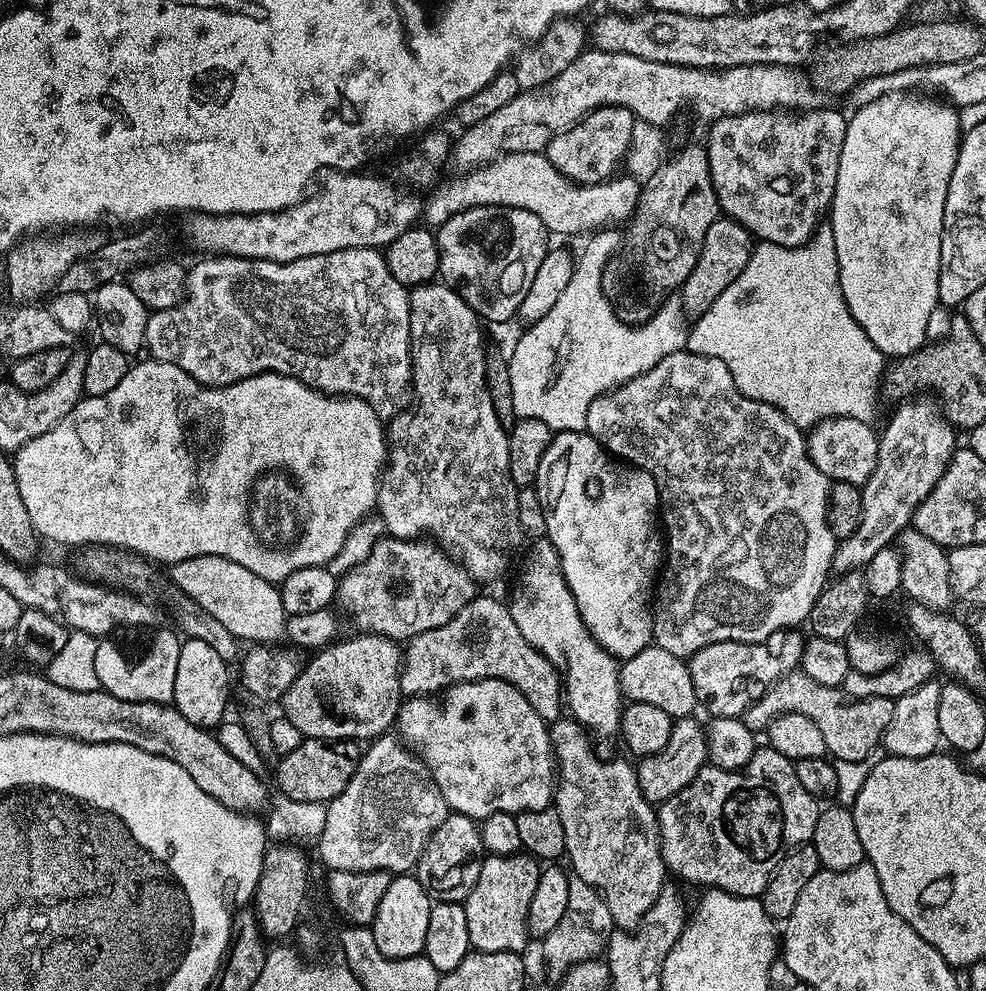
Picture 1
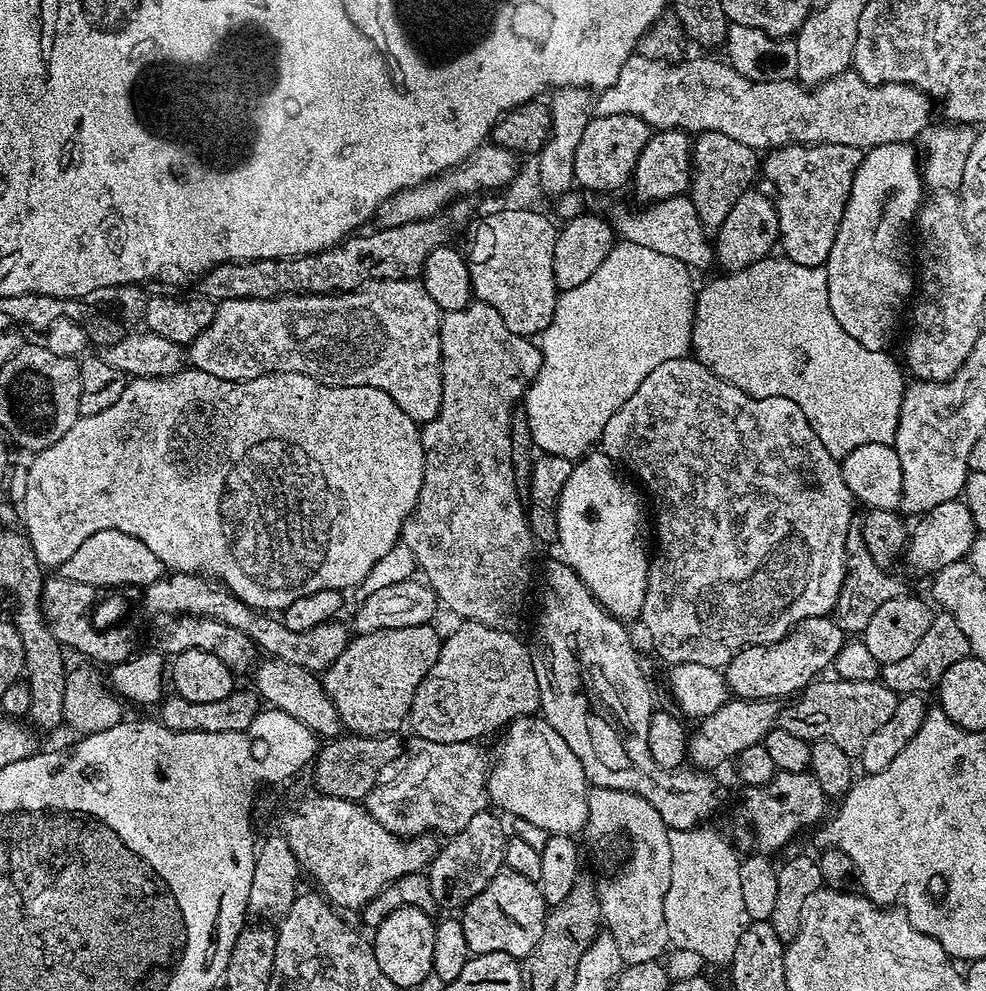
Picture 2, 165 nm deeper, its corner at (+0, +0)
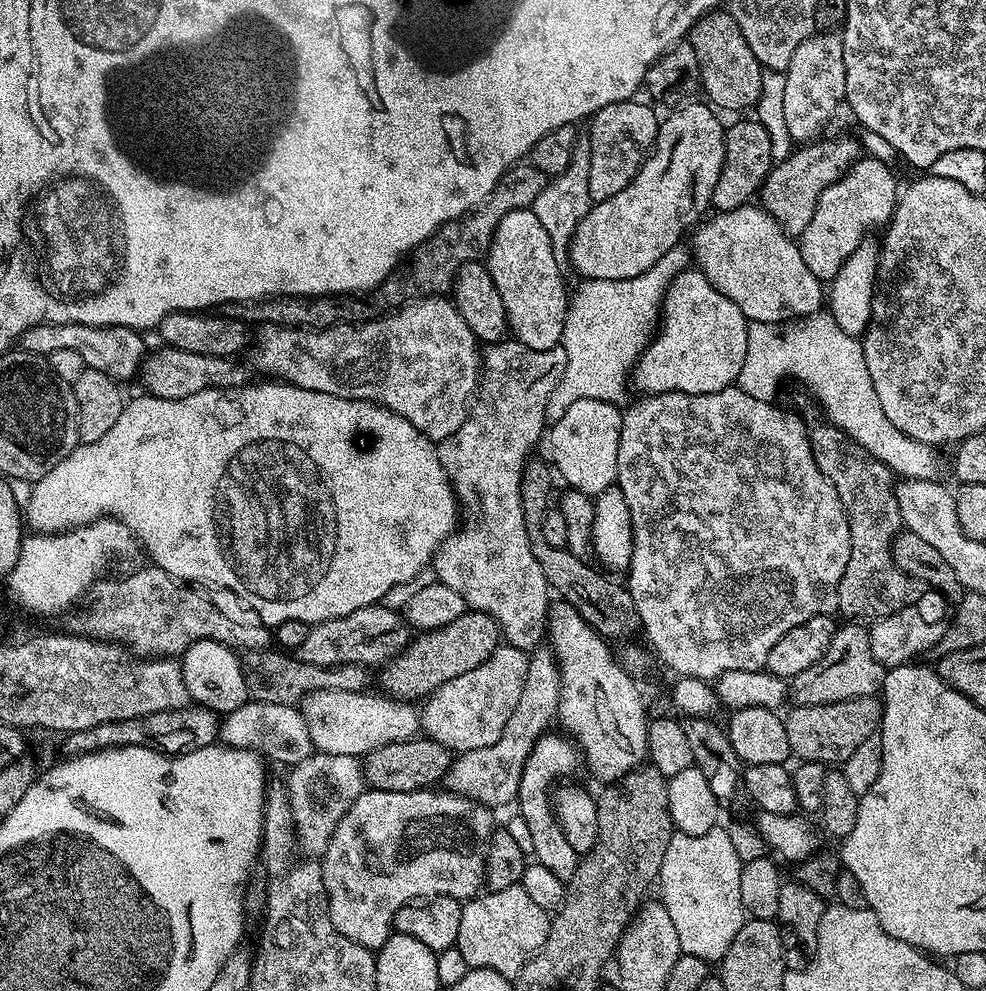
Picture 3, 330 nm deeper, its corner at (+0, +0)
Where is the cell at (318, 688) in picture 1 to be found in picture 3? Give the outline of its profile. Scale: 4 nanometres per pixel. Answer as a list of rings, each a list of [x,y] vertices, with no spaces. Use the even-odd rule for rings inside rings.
[[[466,610],[462,618],[454,618],[450,626],[430,628],[413,635],[409,639],[407,648],[379,669],[380,684],[384,687],[381,689],[397,700],[416,702],[418,699],[419,701],[437,692],[446,682],[450,682],[450,678],[458,678],[458,674],[466,674],[466,670],[474,670],[474,666],[482,666],[482,662],[486,662],[486,658],[490,658],[490,654],[494,654],[494,650],[501,647],[501,644],[502,629],[494,618],[490,618],[490,614]]]

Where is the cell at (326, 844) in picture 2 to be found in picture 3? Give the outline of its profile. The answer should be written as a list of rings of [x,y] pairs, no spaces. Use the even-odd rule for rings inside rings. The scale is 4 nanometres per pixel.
[[[365,790],[350,810],[342,814],[342,822],[338,822],[320,864],[334,930],[358,946],[378,950],[394,931],[394,914],[408,904],[424,902],[433,896],[453,896],[464,902],[477,895],[486,884],[488,846],[494,831],[492,816],[493,809],[487,804],[447,790]]]

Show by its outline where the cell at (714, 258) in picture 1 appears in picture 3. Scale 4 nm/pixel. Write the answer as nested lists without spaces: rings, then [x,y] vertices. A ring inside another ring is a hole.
[[[840,136],[837,140],[824,139],[797,147],[788,157],[779,161],[768,173],[758,193],[759,199],[764,199],[761,200],[763,208],[784,225],[787,236],[798,238],[807,230],[822,190],[826,190],[826,186],[833,184],[840,176],[845,176],[848,167],[861,159],[858,141],[848,136]]]

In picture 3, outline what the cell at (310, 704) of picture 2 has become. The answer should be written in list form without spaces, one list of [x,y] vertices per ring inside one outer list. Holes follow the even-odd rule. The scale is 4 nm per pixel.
[[[372,690],[311,692],[302,702],[302,711],[310,730],[313,749],[326,754],[363,758],[382,746],[417,739],[421,731],[419,711],[407,700],[397,700],[387,694],[379,695],[375,696]]]

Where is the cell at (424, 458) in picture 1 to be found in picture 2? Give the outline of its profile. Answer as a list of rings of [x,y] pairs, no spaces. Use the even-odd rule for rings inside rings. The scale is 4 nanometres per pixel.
[[[470,302],[462,310],[445,312],[440,318],[440,369],[442,370],[442,406],[440,412],[429,424],[423,425],[420,433],[422,450],[424,451],[424,481],[418,494],[416,509],[404,524],[402,542],[414,552],[417,569],[426,575],[427,583],[436,591],[436,599],[460,616],[461,621],[473,620],[482,622],[484,626],[494,626],[505,630],[515,629],[520,620],[520,611],[524,608],[524,599],[528,596],[528,587],[532,584],[532,531],[528,525],[526,504],[516,492],[514,471],[510,460],[510,424],[511,414],[523,401],[524,393],[534,382],[538,370],[542,366],[542,354],[539,347],[527,336],[515,336],[506,330],[506,322],[502,322],[502,314],[494,310],[494,306],[479,302]]]

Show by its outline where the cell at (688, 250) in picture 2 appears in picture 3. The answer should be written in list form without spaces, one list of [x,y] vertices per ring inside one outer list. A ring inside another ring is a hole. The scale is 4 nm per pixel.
[[[749,202],[738,206],[729,212],[713,215],[713,220],[701,223],[691,233],[692,244],[690,252],[694,257],[694,264],[704,273],[715,288],[726,299],[734,302],[738,310],[753,324],[782,324],[795,322],[803,317],[811,316],[821,311],[826,300],[826,288],[821,280],[810,274],[806,262],[802,259],[799,243],[784,232],[784,225],[771,216],[763,206]]]

